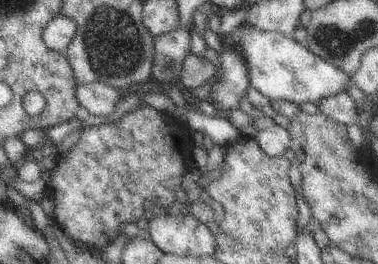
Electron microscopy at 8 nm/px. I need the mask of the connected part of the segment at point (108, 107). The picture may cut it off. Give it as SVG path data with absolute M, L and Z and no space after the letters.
M102 81L76 88L76 99L86 107L92 119L104 119L114 113L116 104L126 95L125 91L114 89Z

